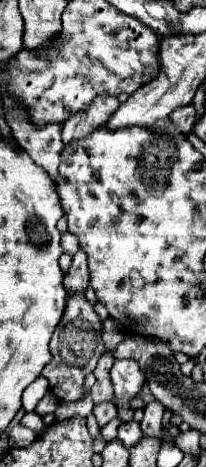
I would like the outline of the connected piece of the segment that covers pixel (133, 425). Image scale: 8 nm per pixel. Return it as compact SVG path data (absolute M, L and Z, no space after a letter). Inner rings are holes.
M128 421L128 423L122 423L118 427L118 439L126 445L126 447L132 447L136 445L140 439L142 439L142 429L140 429L140 423L138 421Z

